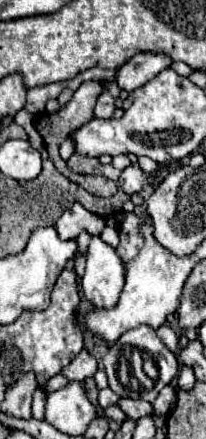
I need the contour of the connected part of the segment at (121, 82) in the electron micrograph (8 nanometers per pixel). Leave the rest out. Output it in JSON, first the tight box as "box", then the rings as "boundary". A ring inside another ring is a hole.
{"box":[113,52,171,92],"boundary":[[[141,52],[135,54],[127,64],[123,64],[115,76],[113,82],[127,92],[133,92],[137,88],[141,88],[145,82],[149,82],[153,76],[157,76],[157,72],[169,68],[171,60],[163,54],[151,54],[151,52]]]}

